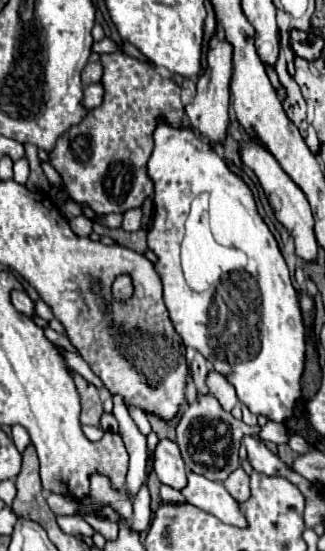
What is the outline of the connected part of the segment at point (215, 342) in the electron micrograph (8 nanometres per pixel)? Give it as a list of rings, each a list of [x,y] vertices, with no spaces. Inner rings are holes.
[[[158,119],[154,131],[154,151],[148,161],[148,175],[154,181],[154,221],[148,231],[148,247],[158,255],[156,271],[162,277],[164,301],[176,333],[182,337],[186,347],[194,347],[196,351],[200,351],[212,363],[214,371],[220,371],[228,379],[228,383],[234,385],[238,399],[252,413],[266,415],[268,419],[282,423],[286,417],[292,415],[294,403],[300,397],[300,377],[306,351],[304,325],[290,271],[274,235],[258,213],[250,187],[244,183],[242,177],[226,167],[226,161],[216,153],[216,149],[200,135],[196,135],[192,127],[172,127],[164,119]],[[188,231],[196,231],[200,239],[212,239],[216,247],[232,251],[232,263],[236,263],[236,267],[244,267],[248,275],[226,277],[224,281],[216,283],[216,287],[204,293],[194,293],[184,283],[182,271],[182,241]]]

